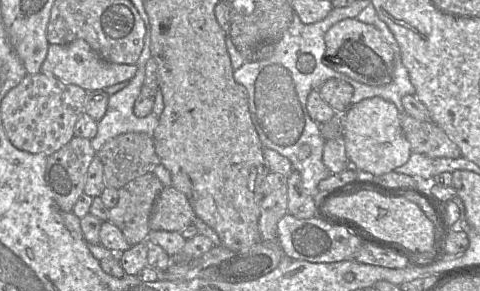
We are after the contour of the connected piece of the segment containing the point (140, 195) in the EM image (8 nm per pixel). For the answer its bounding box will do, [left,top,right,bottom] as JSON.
[108,172,163,246]

